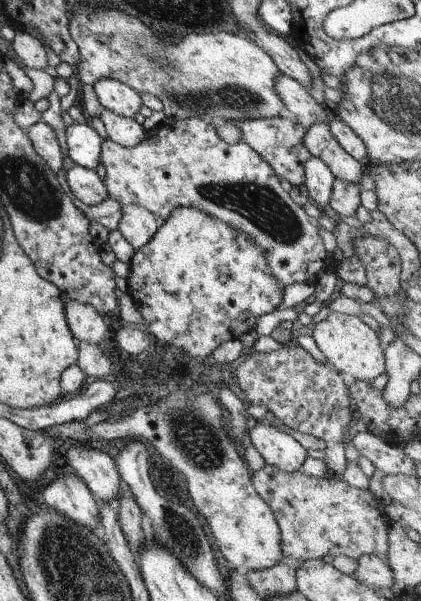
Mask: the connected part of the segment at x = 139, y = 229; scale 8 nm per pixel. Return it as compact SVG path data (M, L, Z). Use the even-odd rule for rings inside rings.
M120 205L121 218L116 227L134 250L149 242L159 221L156 216L139 205Z

